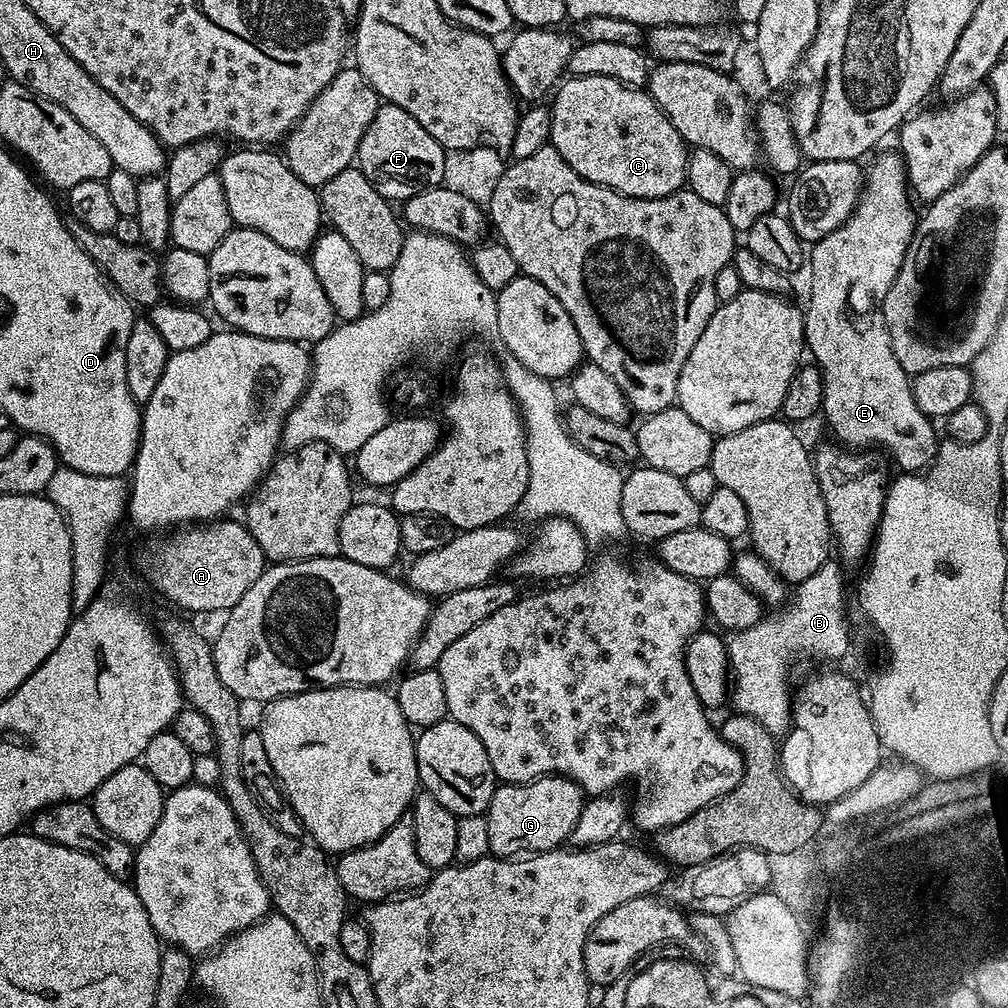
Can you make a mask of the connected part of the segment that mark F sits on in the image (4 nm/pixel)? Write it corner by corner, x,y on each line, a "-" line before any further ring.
384,102
374,114
374,122
366,126
366,134
362,134
362,142
356,151
356,160
360,171
366,174
366,178
370,178
378,194
385,196
389,202
403,202
422,190
443,185
445,151
443,146
432,138
410,114
406,114
406,110
402,110
402,106

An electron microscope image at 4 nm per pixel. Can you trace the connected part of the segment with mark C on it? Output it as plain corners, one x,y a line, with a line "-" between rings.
572,76
555,89
551,100
551,147
562,154
562,158
582,179
601,184
603,188
614,190
621,196
647,200
669,196
685,187
689,145
684,143
678,130
674,130
670,118
666,118
664,111
644,88
633,88
631,84
623,84
605,76

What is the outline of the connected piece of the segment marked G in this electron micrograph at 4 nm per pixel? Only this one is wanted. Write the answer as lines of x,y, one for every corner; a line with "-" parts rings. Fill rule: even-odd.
540,776
525,784
497,783
486,813
486,826
490,829
489,853
501,858
520,858
525,854
550,852
553,848
561,847
571,837
574,822
578,822
578,814
585,799
585,793
581,792
580,785
575,784
573,780
567,780
564,776

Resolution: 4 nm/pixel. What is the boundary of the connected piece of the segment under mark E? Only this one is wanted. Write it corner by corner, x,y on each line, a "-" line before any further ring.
895,151
892,152
878,157
872,165
867,165
860,200
856,203
856,209
852,211
850,218
846,218
846,222
842,226
838,226
838,230
826,234
826,238
817,240
811,245
810,268
812,264
812,289
808,292
808,308
805,307
803,309
804,342
810,356
812,352
813,357
811,356
811,359
822,374
822,382
824,383
822,417
824,416
829,430
832,431
831,439
839,442
848,450
883,450
885,453
888,451
896,459
896,464
900,467
900,470
908,474
916,474
921,470
927,469
932,461
935,460
938,451
938,439
936,440
936,432
932,429
933,421
926,414
922,414
922,410
918,410
918,406
914,402
912,381
909,373
902,370
898,358
894,358
894,350
890,346
890,334
886,330
886,322
884,321
884,299
894,282
894,278
898,274
898,270
902,266
902,258
906,258
906,250
910,246
912,236
916,233
916,225
918,223
918,212
912,209
914,200
910,195
908,173
904,170
904,157

